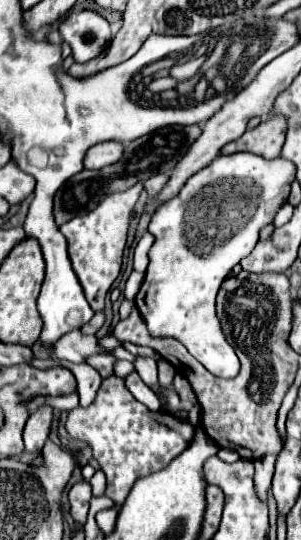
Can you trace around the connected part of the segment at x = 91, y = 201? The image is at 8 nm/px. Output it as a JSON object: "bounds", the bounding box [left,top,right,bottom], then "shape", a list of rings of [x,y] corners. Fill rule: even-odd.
{"bounds":[53,125,201,225],"shape":[[[171,125],[171,127],[163,127],[155,133],[149,133],[145,137],[139,137],[131,143],[127,143],[125,153],[121,157],[121,161],[107,165],[103,169],[97,171],[89,171],[83,169],[81,173],[73,175],[57,193],[55,193],[55,205],[53,205],[53,217],[57,225],[67,223],[71,217],[89,213],[91,209],[95,209],[99,205],[99,201],[107,195],[107,193],[117,193],[117,191],[125,191],[129,187],[133,187],[137,181],[145,181],[149,179],[153,173],[169,173],[183,157],[183,153],[187,153],[187,147],[191,147],[195,143],[195,139],[201,133],[201,125]]]}

